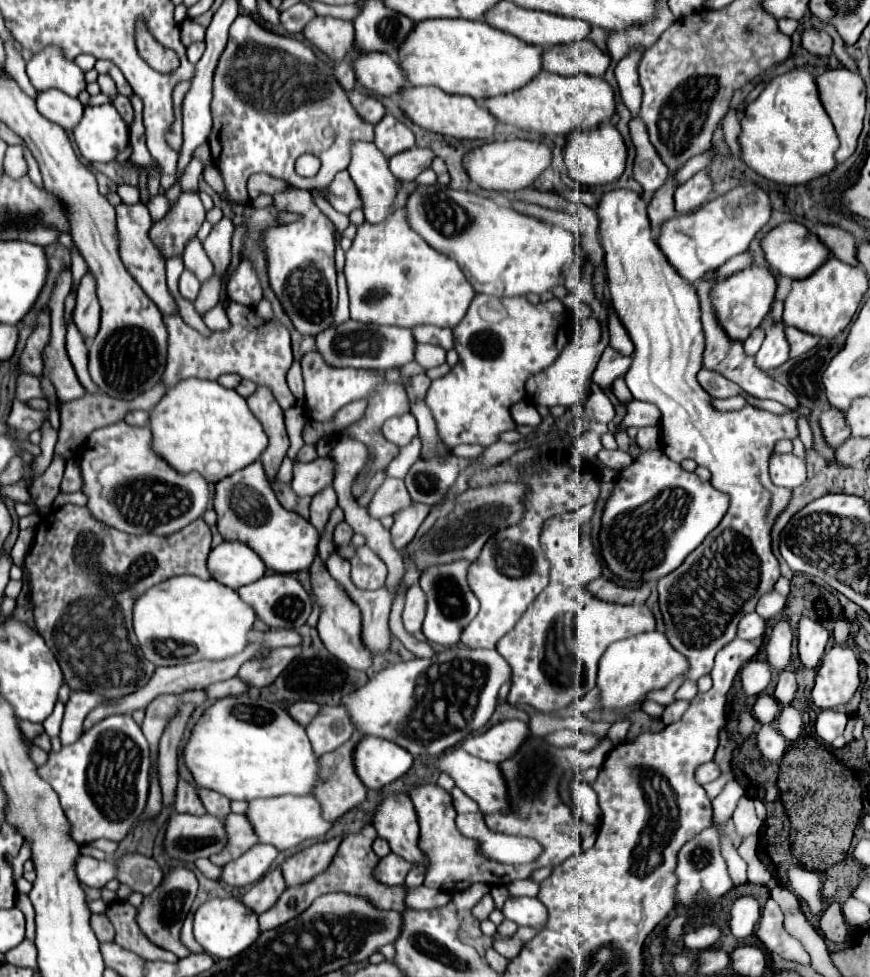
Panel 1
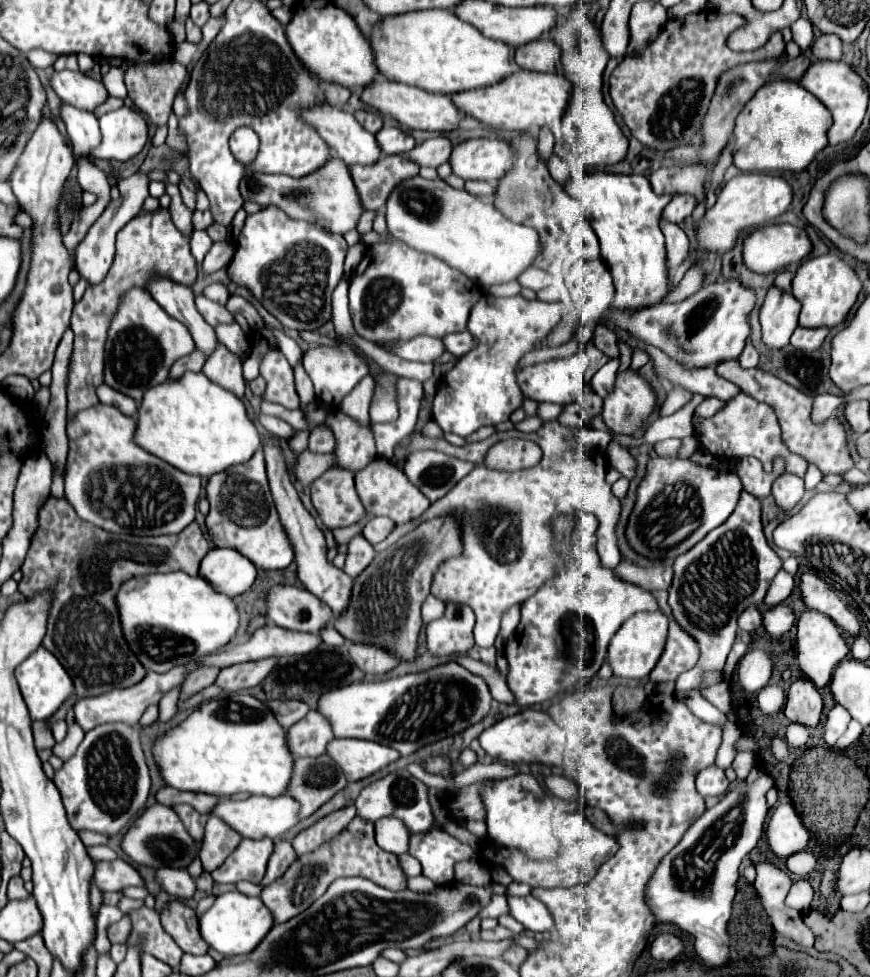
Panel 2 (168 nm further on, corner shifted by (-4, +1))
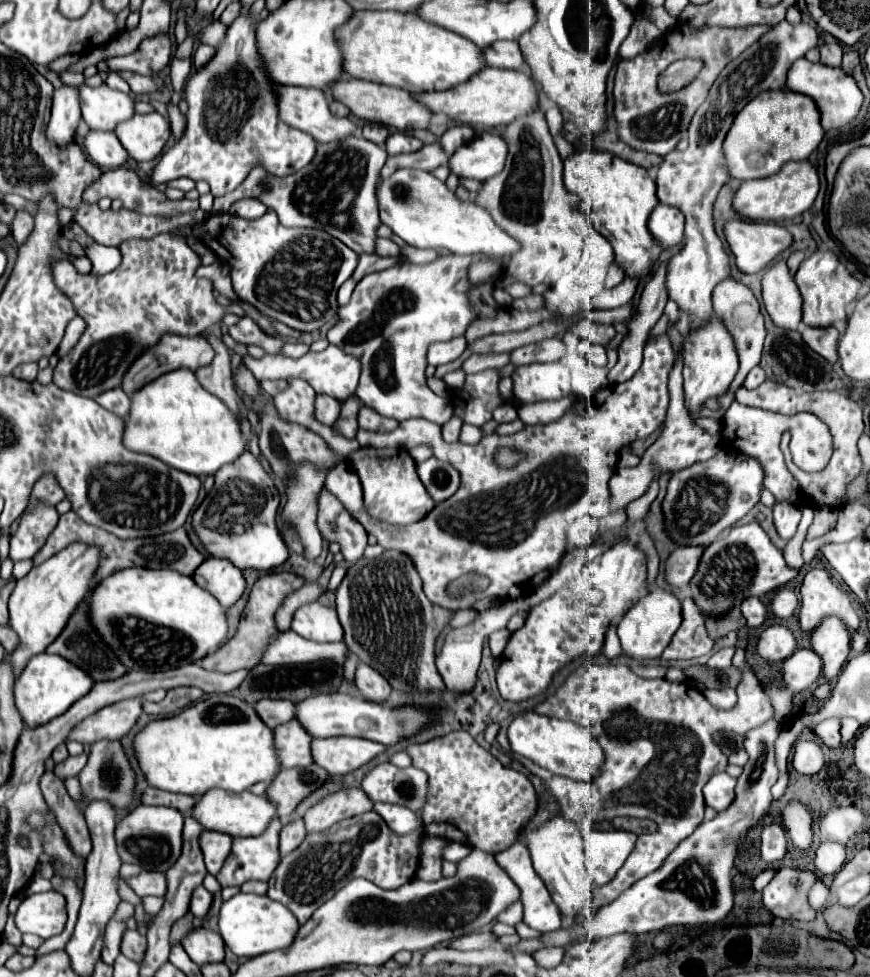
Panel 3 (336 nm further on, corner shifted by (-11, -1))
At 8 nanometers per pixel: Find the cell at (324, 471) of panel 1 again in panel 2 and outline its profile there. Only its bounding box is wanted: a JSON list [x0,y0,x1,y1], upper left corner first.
[326,412,376,472]

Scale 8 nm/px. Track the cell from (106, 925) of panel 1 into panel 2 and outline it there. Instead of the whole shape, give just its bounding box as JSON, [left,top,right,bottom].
[108,916,132,944]

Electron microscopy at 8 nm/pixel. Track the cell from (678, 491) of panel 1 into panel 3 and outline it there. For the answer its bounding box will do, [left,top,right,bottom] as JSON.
[661,452,763,546]

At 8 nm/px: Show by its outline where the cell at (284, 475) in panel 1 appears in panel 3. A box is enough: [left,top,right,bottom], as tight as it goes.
[315,394,341,426]

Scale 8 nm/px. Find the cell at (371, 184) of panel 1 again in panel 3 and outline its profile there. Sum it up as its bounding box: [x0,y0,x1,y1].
[279,86,359,142]

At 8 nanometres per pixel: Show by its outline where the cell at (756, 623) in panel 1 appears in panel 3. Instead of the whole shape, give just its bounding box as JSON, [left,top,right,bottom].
[741,598,767,628]

